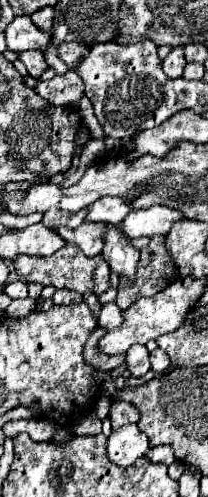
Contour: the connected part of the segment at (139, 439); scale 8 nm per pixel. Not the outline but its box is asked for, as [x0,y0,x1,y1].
[106,425,150,467]

